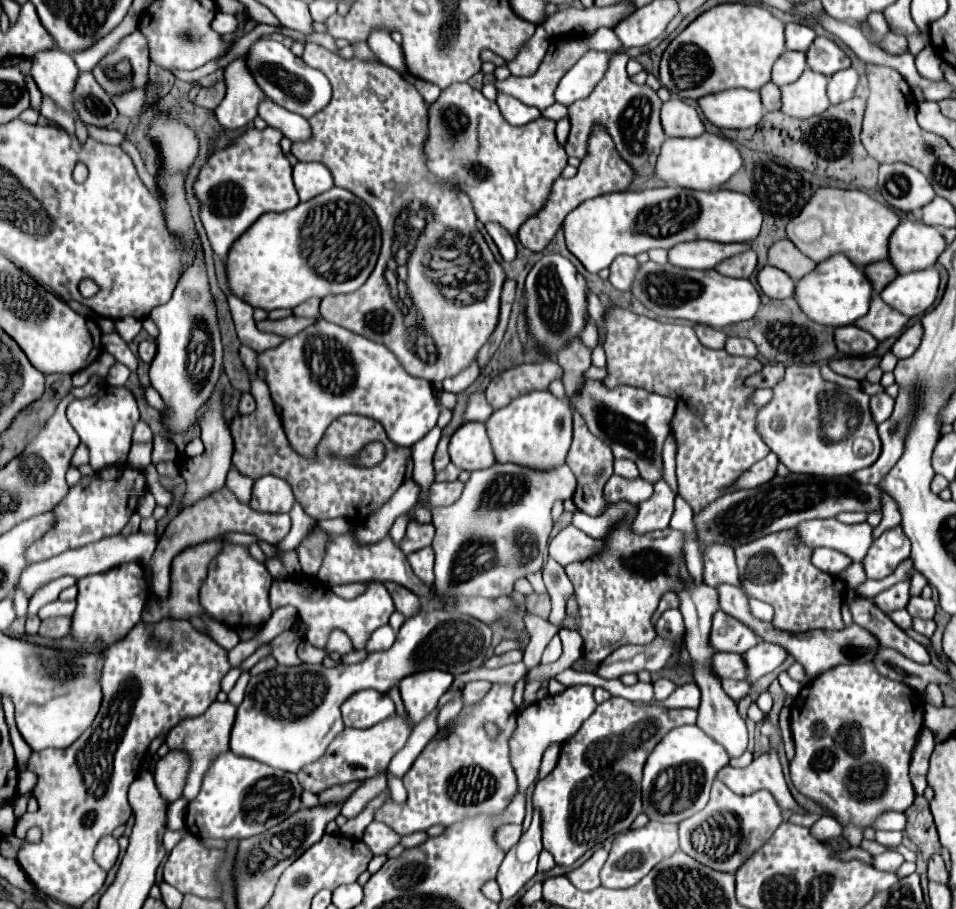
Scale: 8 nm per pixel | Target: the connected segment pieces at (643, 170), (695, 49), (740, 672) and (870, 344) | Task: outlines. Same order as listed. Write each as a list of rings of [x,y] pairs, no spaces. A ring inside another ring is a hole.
[[[630,48],[630,50],[624,50],[624,52],[612,54],[608,72],[598,82],[594,92],[588,98],[570,104],[572,130],[570,130],[568,140],[564,144],[564,150],[566,150],[568,156],[584,158],[590,128],[596,122],[600,122],[600,124],[606,126],[608,134],[612,136],[620,156],[638,172],[638,176],[648,176],[650,178],[654,174],[654,164],[656,164],[660,146],[666,140],[666,134],[664,134],[662,124],[660,124],[660,106],[662,106],[662,102],[650,86],[646,86],[646,84],[638,86],[626,74],[626,62],[632,56],[638,56],[642,52],[644,52],[644,48]]]
[[[718,4],[706,12],[702,12],[688,28],[684,28],[664,50],[660,60],[660,82],[678,98],[702,98],[706,94],[722,92],[728,88],[748,88],[760,90],[766,82],[770,82],[770,72],[778,56],[786,50],[784,46],[784,22],[772,16],[766,8],[758,4]]]
[[[716,652],[710,668],[714,668],[714,674],[716,674],[720,680],[724,680],[724,678],[744,680],[744,678],[746,678],[746,664],[744,664],[742,656],[738,656],[738,654]]]
[[[858,326],[836,328],[834,342],[836,342],[838,352],[848,354],[848,356],[866,356],[866,354],[872,354],[878,346],[878,340],[866,330],[860,330]]]

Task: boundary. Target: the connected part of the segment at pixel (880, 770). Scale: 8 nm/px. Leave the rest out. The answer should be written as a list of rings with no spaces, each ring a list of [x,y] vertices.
[[[872,662],[836,666],[802,686],[794,702],[794,716],[790,710],[790,728],[796,744],[796,756],[790,762],[792,784],[798,792],[828,808],[842,824],[842,836],[852,846],[858,846],[864,838],[864,828],[872,826],[880,814],[890,810],[904,812],[914,802],[908,766],[922,722],[924,700],[910,686],[878,674]]]

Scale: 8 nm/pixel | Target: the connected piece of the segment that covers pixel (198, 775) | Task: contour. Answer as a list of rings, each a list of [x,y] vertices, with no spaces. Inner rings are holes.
[[[214,702],[204,714],[196,716],[196,718],[186,718],[182,720],[178,726],[174,726],[170,730],[170,734],[166,736],[166,742],[170,748],[182,748],[186,752],[190,752],[190,772],[188,772],[188,780],[184,786],[184,794],[188,800],[192,800],[202,786],[202,776],[206,774],[206,768],[214,762],[214,756],[228,752],[228,740],[230,740],[230,730],[236,718],[236,706],[232,706],[230,702]]]

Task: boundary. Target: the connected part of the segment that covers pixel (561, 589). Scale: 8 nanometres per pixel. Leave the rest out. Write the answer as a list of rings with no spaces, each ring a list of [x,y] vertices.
[[[548,560],[544,564],[542,574],[544,574],[544,582],[548,586],[550,598],[552,598],[552,612],[550,612],[548,622],[552,622],[560,630],[562,622],[564,622],[564,604],[566,604],[566,598],[572,594],[572,584],[570,584],[564,568],[554,560]]]

